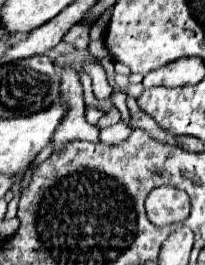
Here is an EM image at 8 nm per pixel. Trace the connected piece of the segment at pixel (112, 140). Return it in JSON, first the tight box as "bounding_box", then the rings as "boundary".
{"bounding_box":[101,122,131,146],"boundary":[[[119,122],[115,126],[109,126],[109,128],[101,130],[101,142],[105,142],[107,146],[119,146],[129,136],[131,136],[131,128],[125,122]]]}

